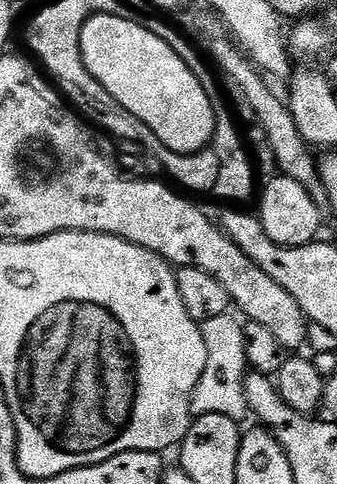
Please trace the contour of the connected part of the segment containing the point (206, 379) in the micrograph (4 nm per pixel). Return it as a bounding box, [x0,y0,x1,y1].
[191,314,249,421]

